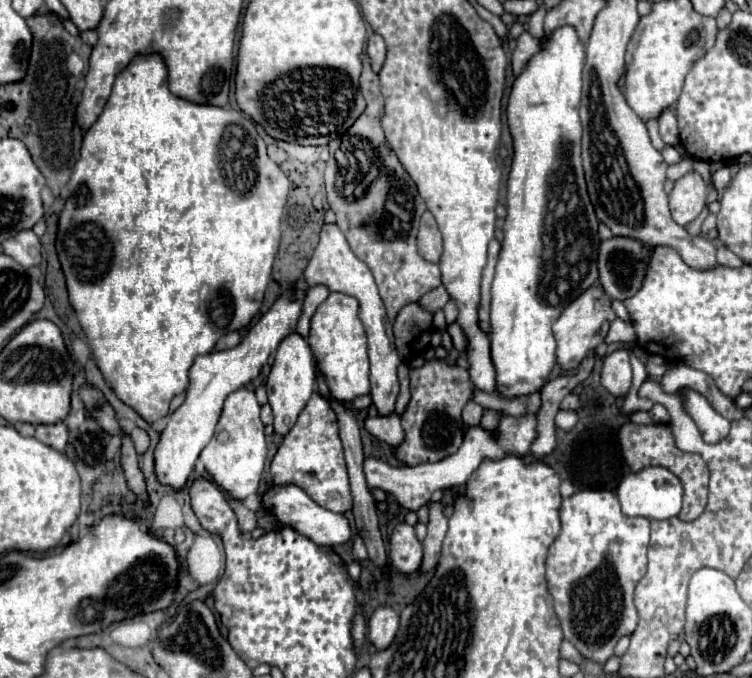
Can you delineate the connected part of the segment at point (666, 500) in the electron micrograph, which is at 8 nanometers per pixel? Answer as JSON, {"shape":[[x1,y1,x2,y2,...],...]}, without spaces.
{"shape":[[648,466,640,472,630,472,622,478,620,486,616,488,622,512,626,516,644,516,648,520,666,520,678,516,682,508,682,484,680,480,662,466]]}

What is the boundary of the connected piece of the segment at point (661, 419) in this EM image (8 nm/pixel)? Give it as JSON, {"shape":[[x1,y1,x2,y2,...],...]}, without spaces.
{"shape":[[654,404,654,406,648,410,648,414,650,414,650,418,652,418,656,424,664,424,664,422,670,420,668,410,666,410,662,404]]}

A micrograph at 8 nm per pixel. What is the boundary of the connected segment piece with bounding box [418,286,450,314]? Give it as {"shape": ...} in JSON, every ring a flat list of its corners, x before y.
{"shape":[[440,286,440,288,434,288,432,292,424,294,424,296,418,300,418,304,420,304,424,310,428,310,430,314,434,314,436,310,442,310,448,300,450,300,448,292,444,290,444,286]]}

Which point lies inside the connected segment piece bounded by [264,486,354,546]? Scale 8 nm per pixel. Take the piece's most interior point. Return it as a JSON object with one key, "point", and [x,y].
{"point":[292,505]}

